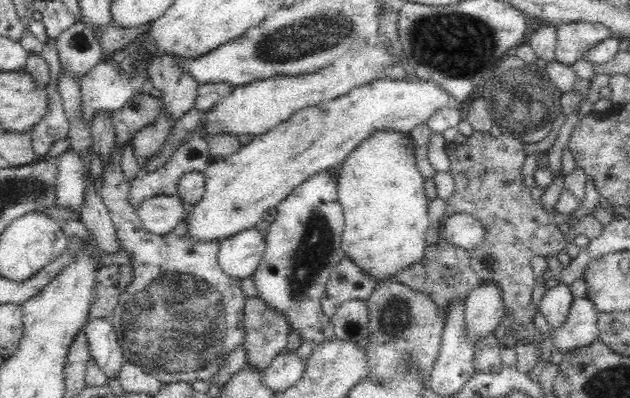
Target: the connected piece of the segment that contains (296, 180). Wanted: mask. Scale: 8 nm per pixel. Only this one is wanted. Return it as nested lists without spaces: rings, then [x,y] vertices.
[[[411,71],[409,72],[408,77],[408,79],[391,79],[384,75],[374,81],[371,81],[370,83],[367,83],[366,85],[361,85],[360,87],[353,89],[349,94],[346,94],[343,97],[337,97],[335,100],[325,101],[323,104],[301,109],[299,112],[293,112],[293,117],[289,117],[288,121],[273,127],[273,129],[271,129],[269,133],[265,133],[265,135],[255,136],[249,145],[241,146],[239,151],[236,151],[235,153],[232,153],[224,158],[214,159],[204,171],[206,183],[205,195],[203,195],[203,199],[201,199],[201,201],[199,201],[195,206],[190,207],[193,209],[193,212],[190,213],[190,216],[186,221],[188,223],[189,235],[192,235],[194,239],[200,239],[200,241],[213,241],[213,239],[219,239],[222,241],[224,238],[235,235],[240,231],[251,229],[252,227],[255,227],[255,224],[258,221],[262,220],[261,215],[263,215],[263,213],[272,207],[277,207],[278,204],[285,199],[285,197],[288,197],[298,187],[298,185],[301,185],[306,179],[309,179],[309,177],[313,176],[315,173],[319,173],[319,171],[331,170],[333,167],[338,166],[349,155],[349,152],[352,152],[357,145],[366,141],[373,133],[387,129],[409,135],[415,128],[421,126],[422,124],[427,125],[429,119],[435,115],[435,112],[441,111],[441,109],[453,109],[454,106],[456,106],[453,98],[449,96],[449,92],[441,88],[437,82],[417,77],[415,76],[415,73]]]

